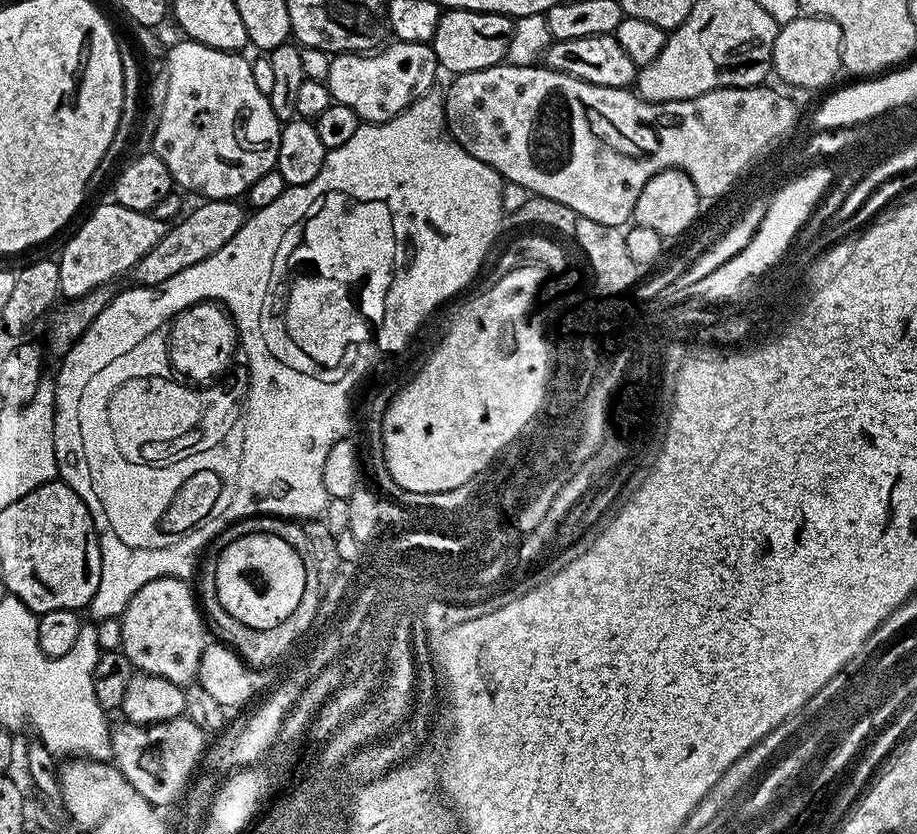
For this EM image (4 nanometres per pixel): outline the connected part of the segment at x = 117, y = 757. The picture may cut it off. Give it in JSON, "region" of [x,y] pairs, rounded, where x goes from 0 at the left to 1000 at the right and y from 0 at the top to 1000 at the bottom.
{"region":[[[202,857],[161,872],[130,867],[123,867],[120,873],[124,920],[135,929],[137,938],[142,938],[142,942],[146,942],[150,952],[171,969],[190,960],[193,963],[208,939],[212,921],[217,920],[224,903],[227,892],[224,878]]]}

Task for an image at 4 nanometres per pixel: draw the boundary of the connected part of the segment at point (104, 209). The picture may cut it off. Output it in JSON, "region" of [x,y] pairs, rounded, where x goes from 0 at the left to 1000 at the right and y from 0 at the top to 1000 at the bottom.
{"region":[[[119,242],[109,245],[87,269],[87,275],[70,293],[70,299],[63,306],[63,338],[65,339],[67,356],[74,360],[83,360],[86,355],[93,355],[104,345],[121,342],[125,331],[143,327],[146,318],[153,312],[154,303],[148,302],[148,264],[150,255],[141,249],[134,249],[132,245]]]}

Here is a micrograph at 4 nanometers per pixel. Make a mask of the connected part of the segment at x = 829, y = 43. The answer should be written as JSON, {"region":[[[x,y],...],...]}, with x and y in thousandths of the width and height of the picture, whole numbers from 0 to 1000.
{"region":[[[874,17],[859,29],[851,30],[851,40],[844,50],[842,86],[851,90],[868,106],[902,107],[908,100],[912,85],[917,85],[916,32],[896,19]]]}

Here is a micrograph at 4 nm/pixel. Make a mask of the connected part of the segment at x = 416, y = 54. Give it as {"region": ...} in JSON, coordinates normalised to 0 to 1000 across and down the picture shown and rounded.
{"region":[[[432,48],[405,65],[365,64],[356,100],[365,124],[382,127],[382,132],[386,132],[394,145],[415,149],[444,134],[454,120],[472,109],[474,101],[471,100],[475,96],[475,86],[478,88],[478,78],[470,52]]]}

